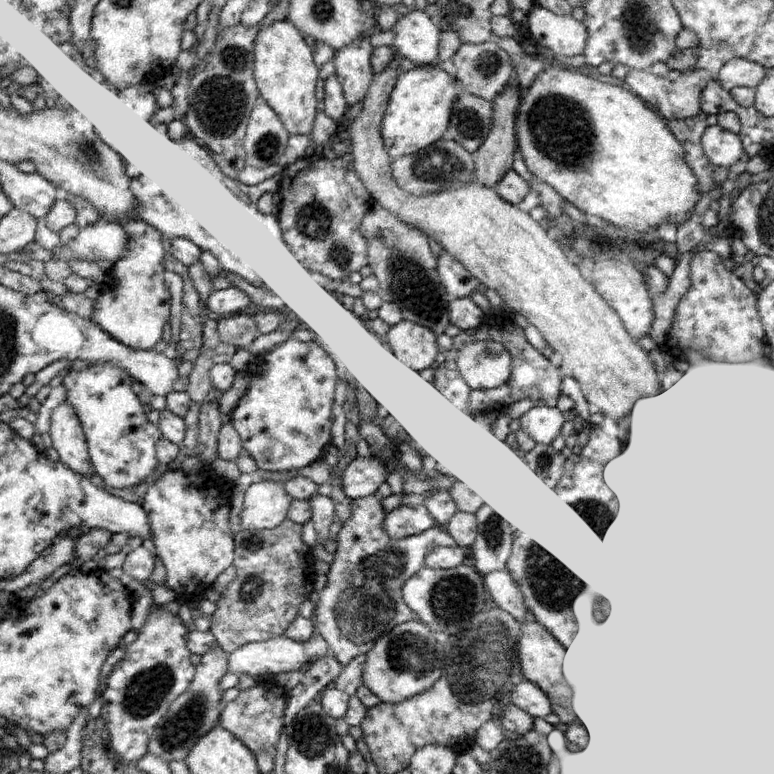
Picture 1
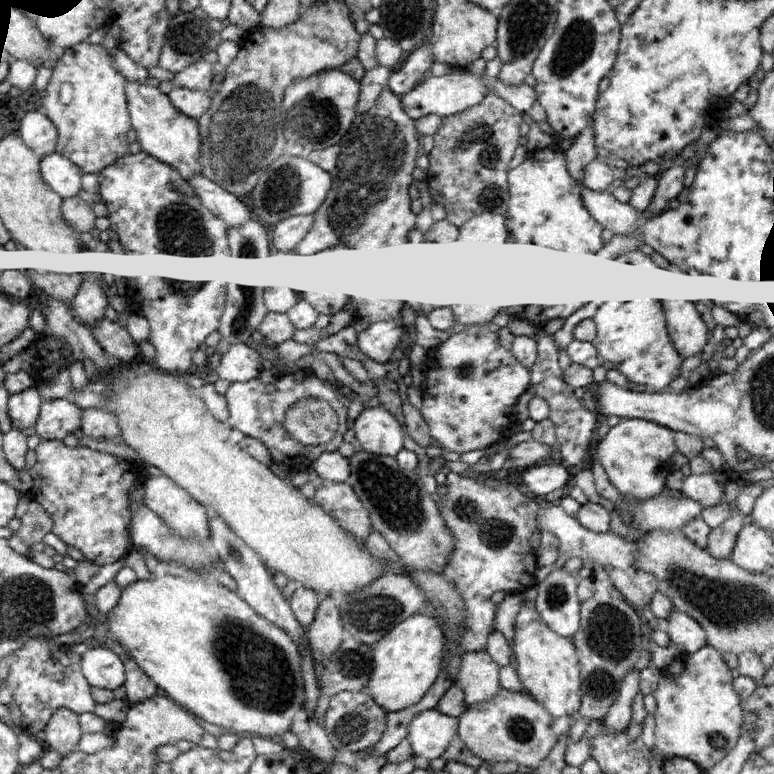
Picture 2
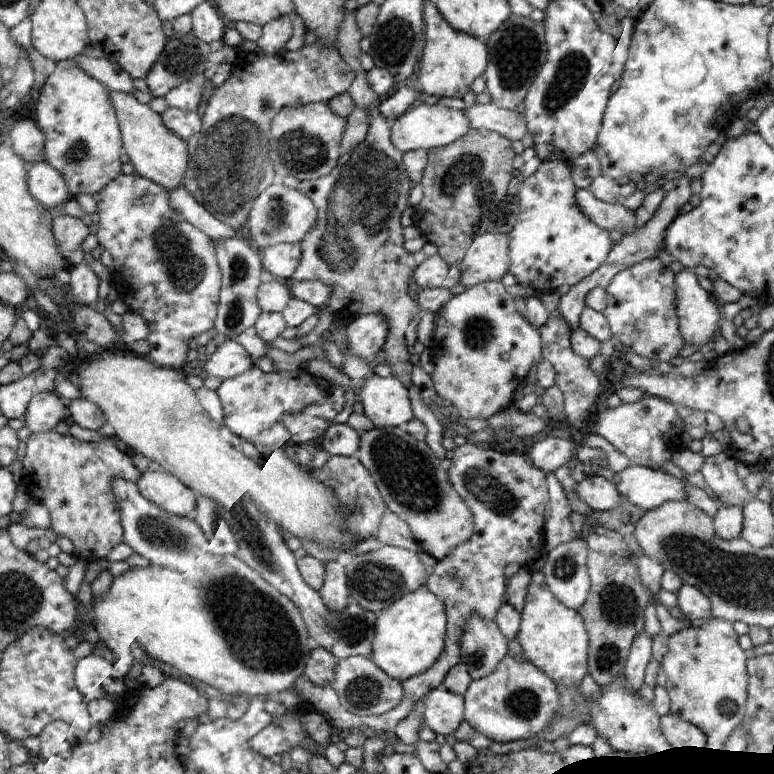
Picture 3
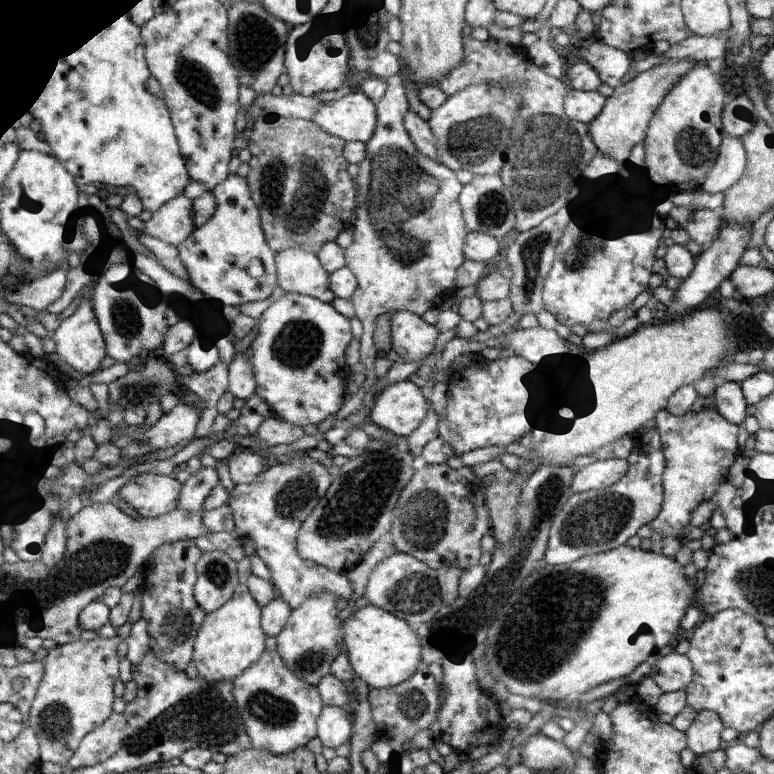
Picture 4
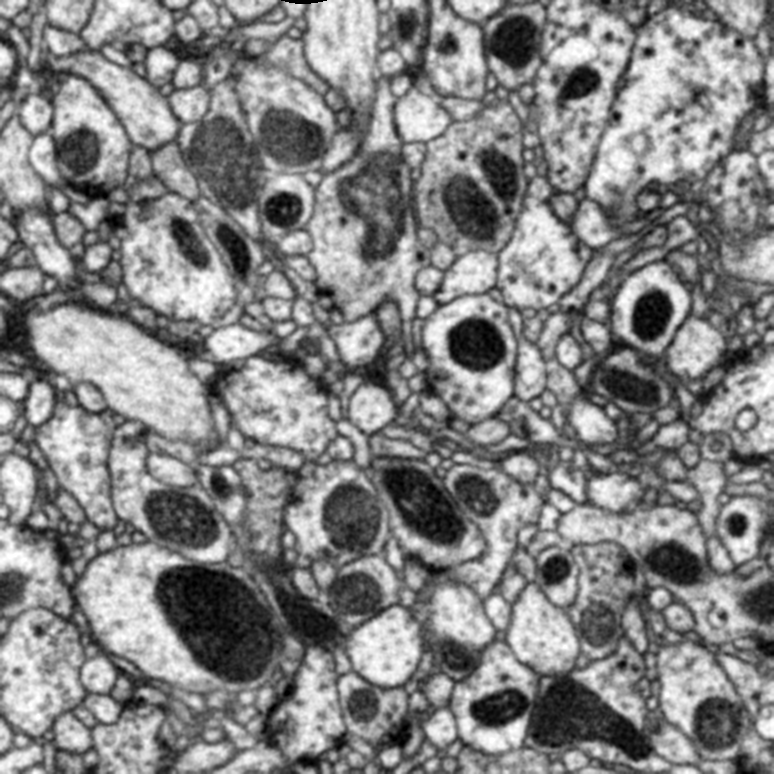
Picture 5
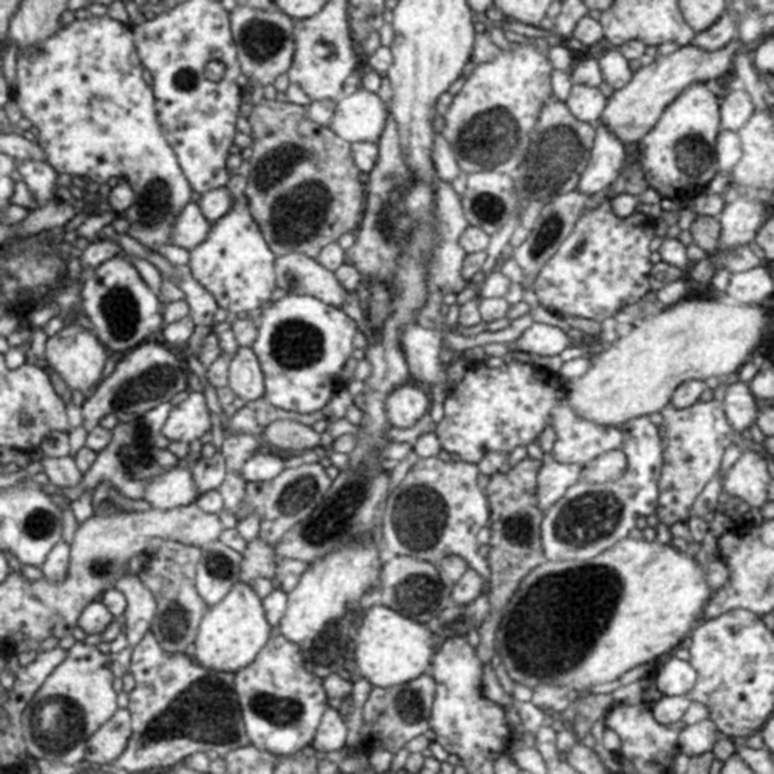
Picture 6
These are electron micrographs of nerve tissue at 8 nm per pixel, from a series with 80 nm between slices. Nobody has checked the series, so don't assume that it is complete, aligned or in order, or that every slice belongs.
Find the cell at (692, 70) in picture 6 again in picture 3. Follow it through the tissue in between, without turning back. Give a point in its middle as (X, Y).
(155, 152)

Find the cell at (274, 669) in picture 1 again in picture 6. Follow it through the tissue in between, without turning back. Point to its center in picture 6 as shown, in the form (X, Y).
(358, 118)

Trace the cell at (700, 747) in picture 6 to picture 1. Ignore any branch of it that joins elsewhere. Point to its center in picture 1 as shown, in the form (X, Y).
(770, 94)

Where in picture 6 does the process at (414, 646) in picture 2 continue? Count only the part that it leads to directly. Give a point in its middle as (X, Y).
(389, 649)

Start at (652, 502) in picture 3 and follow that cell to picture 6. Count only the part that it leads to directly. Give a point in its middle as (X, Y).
(176, 488)

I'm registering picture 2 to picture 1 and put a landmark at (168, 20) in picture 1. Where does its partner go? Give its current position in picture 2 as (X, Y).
(670, 720)

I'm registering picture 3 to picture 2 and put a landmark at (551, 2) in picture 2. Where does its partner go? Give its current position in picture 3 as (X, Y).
(542, 31)

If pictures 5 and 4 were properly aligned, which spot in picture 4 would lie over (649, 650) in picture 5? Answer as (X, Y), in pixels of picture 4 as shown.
(124, 650)

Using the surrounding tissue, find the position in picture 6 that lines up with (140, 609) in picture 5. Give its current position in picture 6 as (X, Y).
(633, 609)

